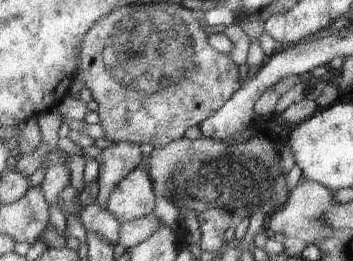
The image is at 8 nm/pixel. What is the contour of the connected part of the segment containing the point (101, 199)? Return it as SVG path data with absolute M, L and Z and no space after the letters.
M134 142L112 143L110 148L101 150L97 158L100 163L100 176L98 180L99 192L95 201L102 210L108 211L108 200L112 192L130 172L142 164L142 148Z

